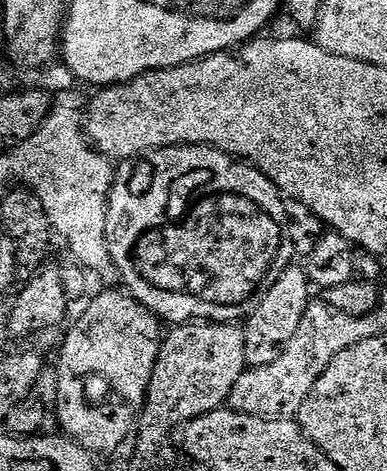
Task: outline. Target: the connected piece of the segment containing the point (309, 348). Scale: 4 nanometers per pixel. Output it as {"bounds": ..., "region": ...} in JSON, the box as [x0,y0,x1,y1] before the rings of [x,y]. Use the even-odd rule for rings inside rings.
{"bounds":[227,301,353,419],"region":[[[316,301],[311,304],[304,315],[304,320],[300,323],[300,329],[296,329],[295,336],[276,362],[268,366],[249,368],[241,375],[227,399],[231,410],[238,411],[242,415],[260,416],[262,419],[293,418],[302,410],[304,401],[309,398],[312,389],[318,384],[320,377],[327,371],[336,356],[353,347],[350,343],[338,343],[338,339],[334,339],[334,319],[347,319],[349,313],[340,313],[333,309],[322,311],[323,304],[319,303]]]}

